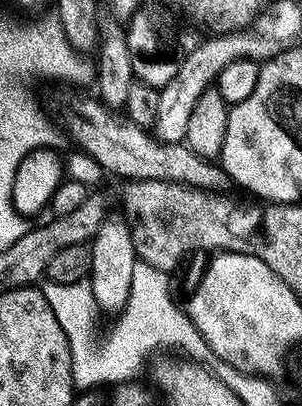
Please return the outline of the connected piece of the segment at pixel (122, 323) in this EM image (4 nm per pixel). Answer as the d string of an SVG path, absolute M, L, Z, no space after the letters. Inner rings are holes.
M138 263L131 275L129 298L118 316L121 318L114 323L109 339L101 342L97 347L91 343L90 339L97 333L95 315L98 316L99 310L93 299L88 280L70 280L67 285L47 282L42 284L42 293L51 305L52 311L55 312L59 323L68 326L69 321L73 321L73 329L71 325L71 329L66 330L65 333L73 356L74 386L101 387L97 385L105 385L108 381L120 382L122 380L121 360L124 359L125 354L138 353L141 357L149 357L153 351L165 349L168 345L174 345L177 348L174 350L184 351L194 361L204 362L206 360L207 348L200 331L193 326L191 319L180 304L177 306L175 302L169 301L169 280L171 280L170 274L150 265ZM76 289L85 289L85 296L75 297Z

